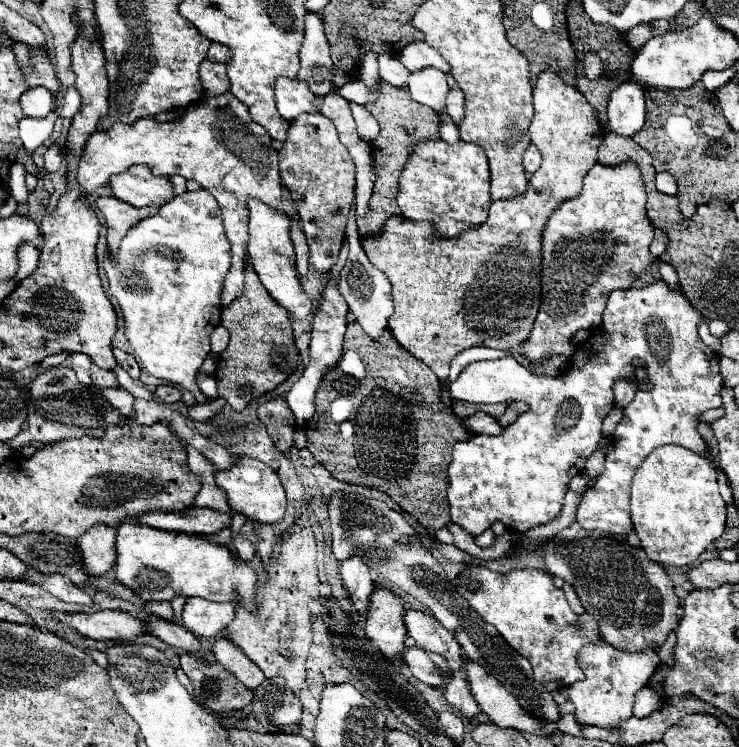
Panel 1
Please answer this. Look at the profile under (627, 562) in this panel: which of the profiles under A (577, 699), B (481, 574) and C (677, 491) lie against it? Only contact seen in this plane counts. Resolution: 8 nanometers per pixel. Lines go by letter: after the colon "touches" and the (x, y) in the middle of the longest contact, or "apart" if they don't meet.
A: touches (627, 651)
B: touches (596, 622)
C: touches (651, 559)

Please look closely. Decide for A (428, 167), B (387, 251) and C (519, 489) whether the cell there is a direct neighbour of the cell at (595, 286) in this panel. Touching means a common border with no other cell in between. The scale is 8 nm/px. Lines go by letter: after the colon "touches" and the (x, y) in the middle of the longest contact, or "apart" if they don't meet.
A: apart
B: touches (540, 249)
C: touches (606, 303)

